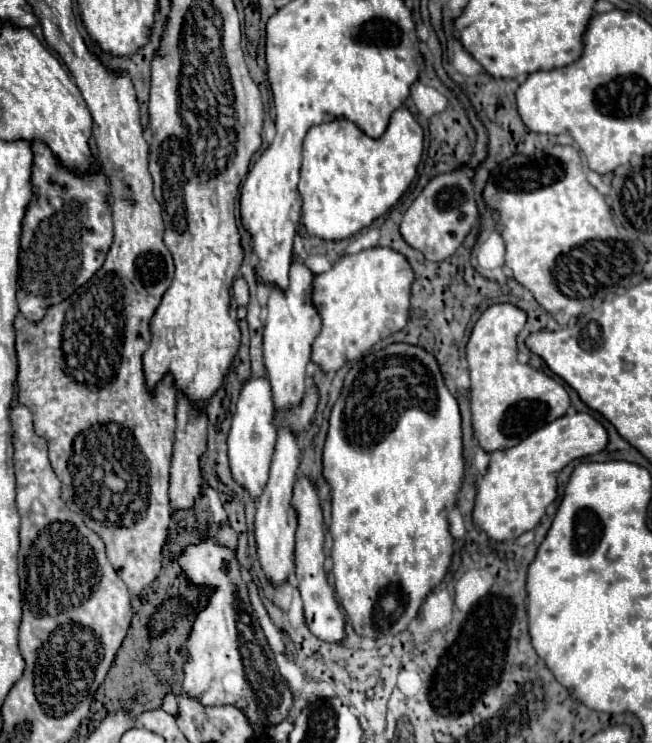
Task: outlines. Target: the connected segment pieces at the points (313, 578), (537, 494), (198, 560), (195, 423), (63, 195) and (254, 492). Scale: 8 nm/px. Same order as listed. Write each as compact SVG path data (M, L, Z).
M298 477L294 485L292 505L298 511L298 531L296 531L296 575L298 575L298 589L304 601L304 617L312 635L326 643L342 643L344 633L344 617L340 613L340 605L334 599L334 589L328 585L328 577L324 571L324 515L318 497L316 485L306 477Z
M590 413L564 415L534 431L522 443L490 455L488 473L478 485L474 523L496 541L514 541L534 529L546 513L546 507L558 497L558 473L572 461L600 453L608 445L606 427Z
M210 527L206 533L206 539L198 545L190 545L178 559L184 573L188 575L188 579L194 585L214 585L216 587L206 609L196 617L190 639L186 643L190 659L184 667L182 689L184 689L184 695L198 699L204 705L236 705L248 715L248 719L254 725L274 725L274 723L280 723L282 719L286 719L290 707L294 705L294 699L292 699L292 693L290 693L286 681L282 679L282 675L276 667L274 653L264 637L264 631L258 625L254 627L256 613L248 599L248 589L246 589L246 583L240 573L240 563L236 559L234 551L222 547L220 543L214 543L216 541L214 533L216 533L216 527Z
M180 393L176 405L176 441L170 463L170 507L172 513L184 509L192 509L202 491L202 475L200 475L200 457L206 451L206 415L202 411L194 411L190 401Z
M32 143L32 175L30 185L36 197L36 205L26 207L22 219L20 235L20 271L18 271L18 311L26 319L38 323L44 319L46 311L70 297L78 287L82 287L104 263L106 253L114 241L112 231L112 209L108 203L108 183L102 173L90 173L86 177L74 175L60 167L54 153L42 143Z
M252 377L244 383L240 391L240 399L236 405L236 413L232 417L232 429L228 435L228 457L230 457L230 469L234 479L246 487L252 499L258 501L266 479L270 471L270 459L276 445L276 407L272 401L272 389L270 381L266 377Z

